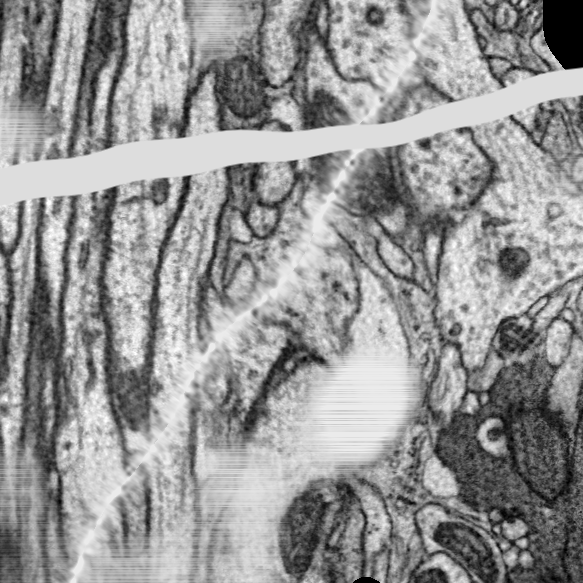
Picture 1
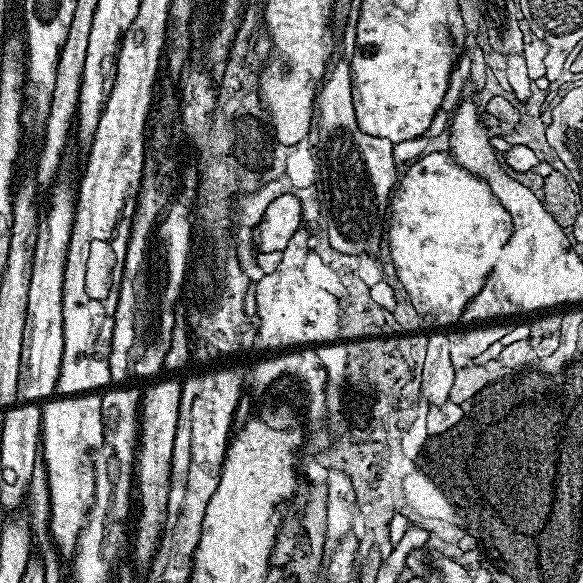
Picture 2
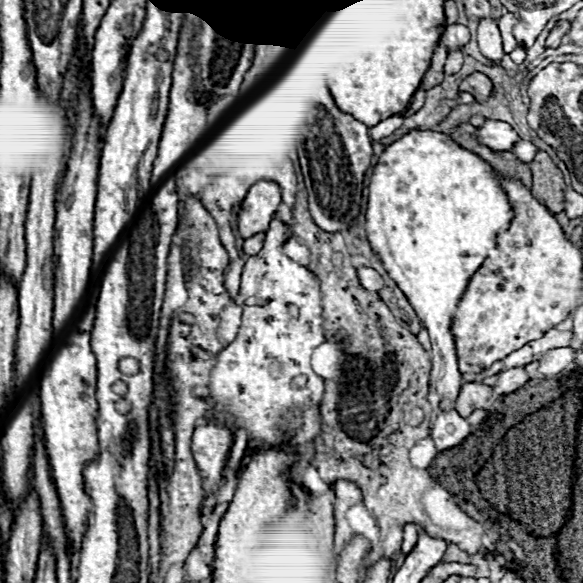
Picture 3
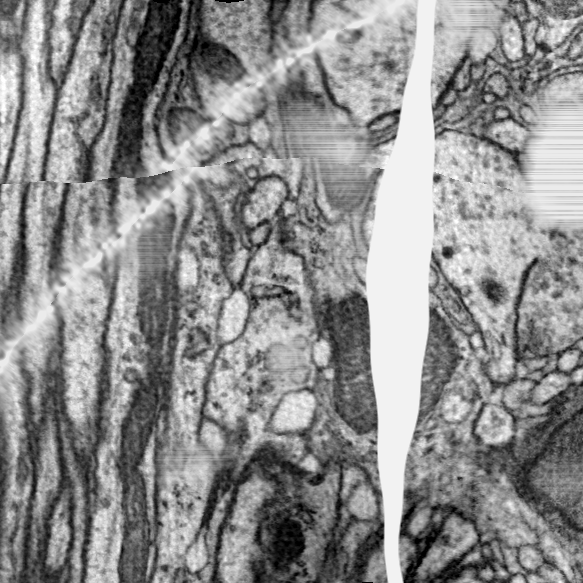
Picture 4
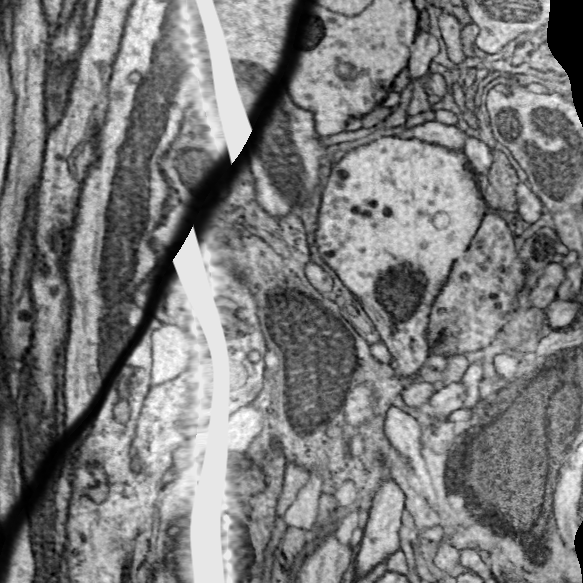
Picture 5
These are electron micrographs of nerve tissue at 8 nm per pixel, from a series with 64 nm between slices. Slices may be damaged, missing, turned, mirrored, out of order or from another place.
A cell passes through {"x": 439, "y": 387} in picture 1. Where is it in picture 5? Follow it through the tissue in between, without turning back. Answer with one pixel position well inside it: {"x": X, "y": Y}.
{"x": 399, "y": 213}

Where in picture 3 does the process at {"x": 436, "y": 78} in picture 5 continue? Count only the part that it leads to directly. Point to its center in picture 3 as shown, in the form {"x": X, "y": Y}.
{"x": 479, "y": 85}

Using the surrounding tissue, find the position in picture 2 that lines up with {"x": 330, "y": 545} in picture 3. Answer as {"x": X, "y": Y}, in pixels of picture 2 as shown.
{"x": 320, "y": 526}

